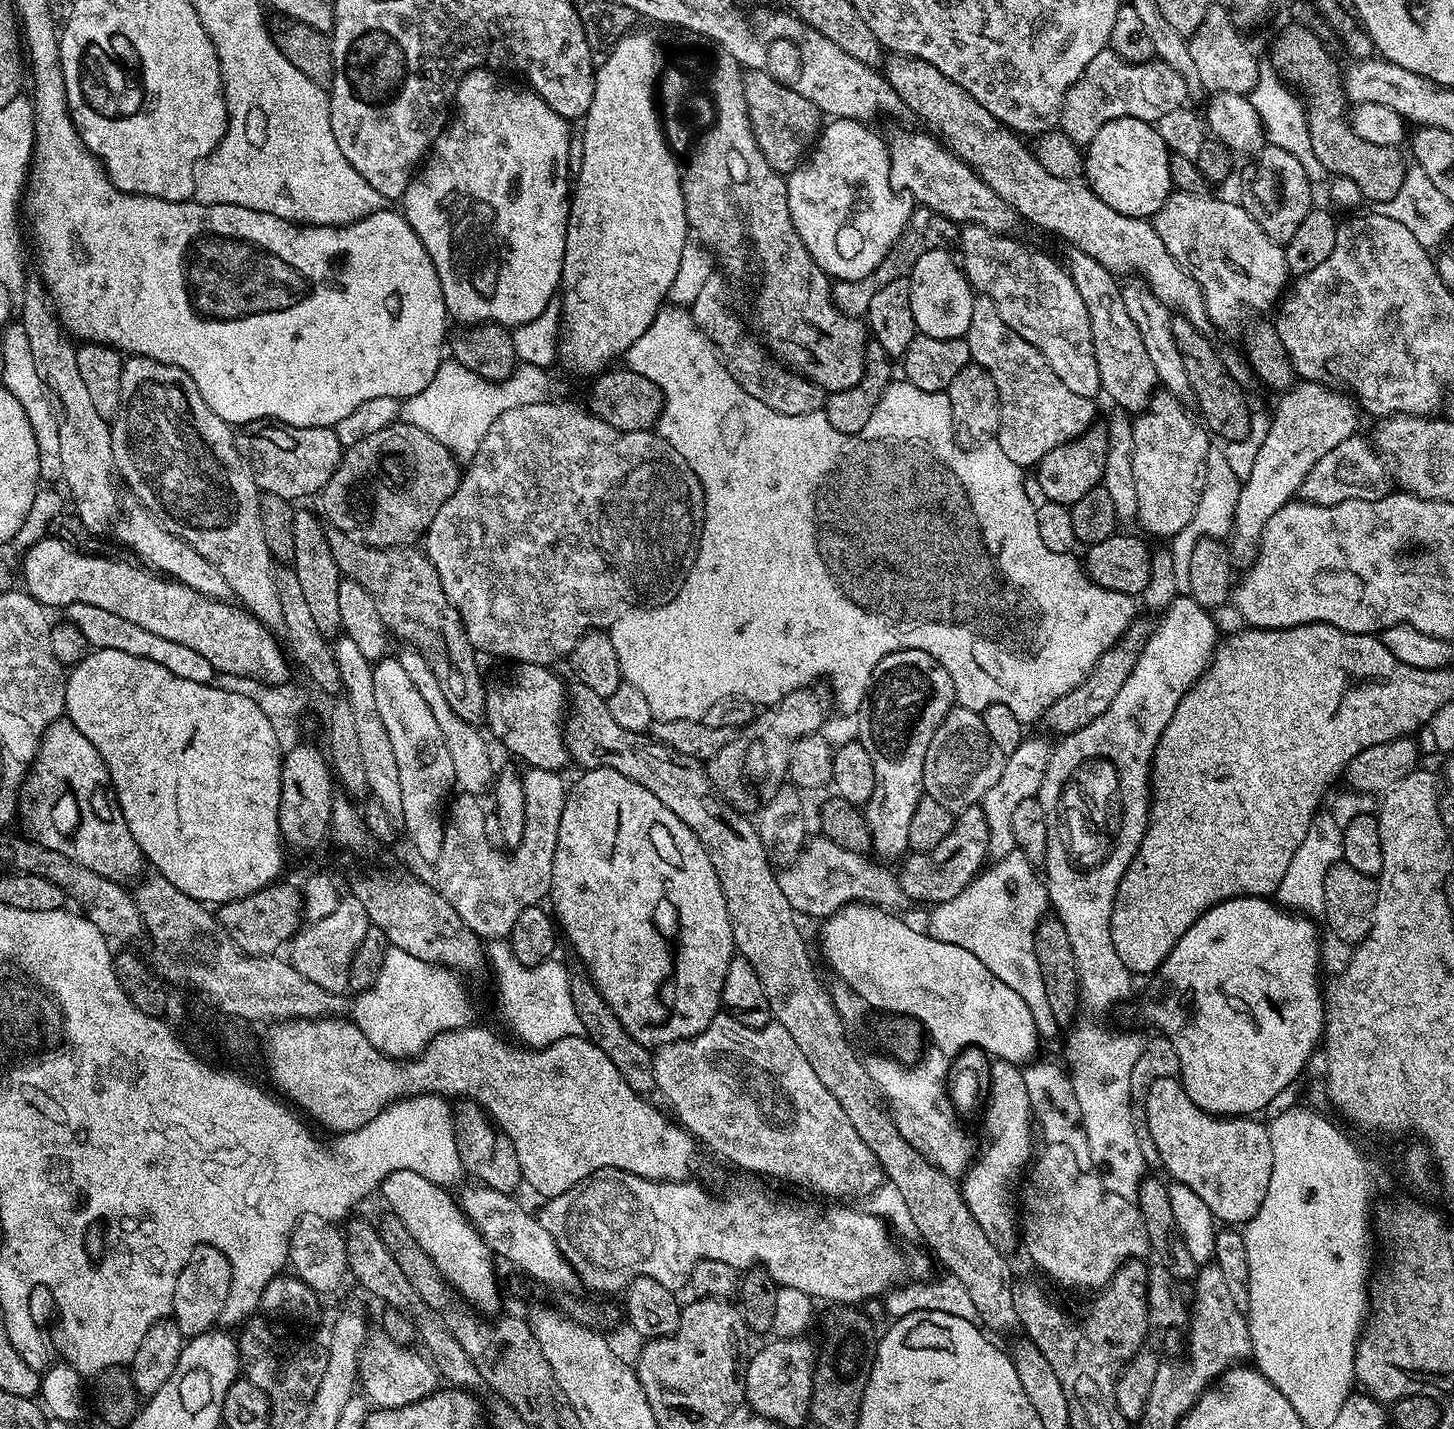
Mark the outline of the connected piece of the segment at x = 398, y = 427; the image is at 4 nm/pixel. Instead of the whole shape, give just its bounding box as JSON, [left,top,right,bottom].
[318,422,461,548]

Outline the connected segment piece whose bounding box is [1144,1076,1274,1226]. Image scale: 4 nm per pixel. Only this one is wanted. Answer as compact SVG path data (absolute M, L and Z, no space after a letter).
M1175 1076L1150 1082L1144 1105L1152 1148L1160 1155L1171 1179L1182 1186L1190 1186L1190 1190L1210 1206L1217 1221L1228 1226L1243 1226L1252 1220L1254 1214L1258 1214L1258 1206L1262 1206L1262 1198L1266 1198L1266 1190L1270 1190L1270 1174L1274 1170L1274 1149L1270 1146L1268 1124L1259 1124L1256 1121L1259 1119L1246 1116L1212 1116L1190 1102L1190 1094L1186 1094L1183 1084Z

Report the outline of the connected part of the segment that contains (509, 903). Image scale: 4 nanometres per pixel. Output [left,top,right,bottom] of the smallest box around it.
[434,768,566,930]

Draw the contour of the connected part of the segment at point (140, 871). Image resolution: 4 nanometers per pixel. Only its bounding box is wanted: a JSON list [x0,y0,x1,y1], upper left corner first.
[18,718,145,886]

